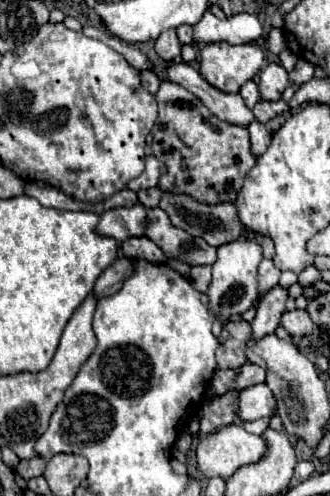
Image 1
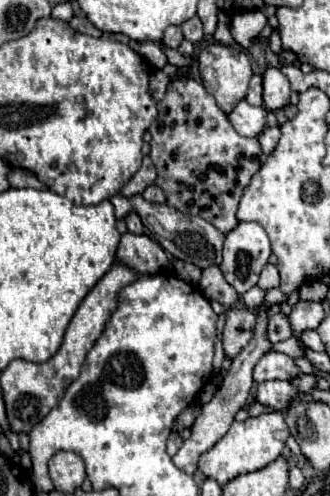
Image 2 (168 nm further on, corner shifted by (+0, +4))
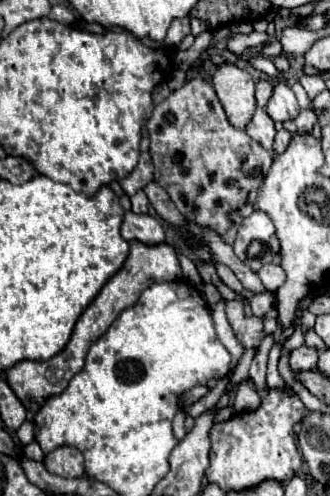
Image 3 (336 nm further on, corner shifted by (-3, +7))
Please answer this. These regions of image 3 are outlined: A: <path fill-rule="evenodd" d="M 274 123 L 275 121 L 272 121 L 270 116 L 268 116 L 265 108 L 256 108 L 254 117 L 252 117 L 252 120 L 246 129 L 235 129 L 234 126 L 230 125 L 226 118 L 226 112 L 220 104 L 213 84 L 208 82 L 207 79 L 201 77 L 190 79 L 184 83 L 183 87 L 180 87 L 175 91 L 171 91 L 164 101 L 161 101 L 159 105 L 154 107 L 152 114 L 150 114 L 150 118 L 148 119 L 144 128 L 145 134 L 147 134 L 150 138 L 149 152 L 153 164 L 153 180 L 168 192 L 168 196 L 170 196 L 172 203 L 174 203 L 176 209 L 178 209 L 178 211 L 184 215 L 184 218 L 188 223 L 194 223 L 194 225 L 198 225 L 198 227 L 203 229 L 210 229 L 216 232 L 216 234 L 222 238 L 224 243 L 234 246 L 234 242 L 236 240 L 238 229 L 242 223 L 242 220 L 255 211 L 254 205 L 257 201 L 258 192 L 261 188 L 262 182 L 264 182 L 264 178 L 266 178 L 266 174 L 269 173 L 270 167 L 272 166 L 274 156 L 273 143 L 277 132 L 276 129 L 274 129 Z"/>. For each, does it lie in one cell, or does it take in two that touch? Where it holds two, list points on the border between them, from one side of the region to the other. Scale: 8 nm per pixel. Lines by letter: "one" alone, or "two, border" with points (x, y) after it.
A: two, border (245, 130), (262, 147), (272, 153)

